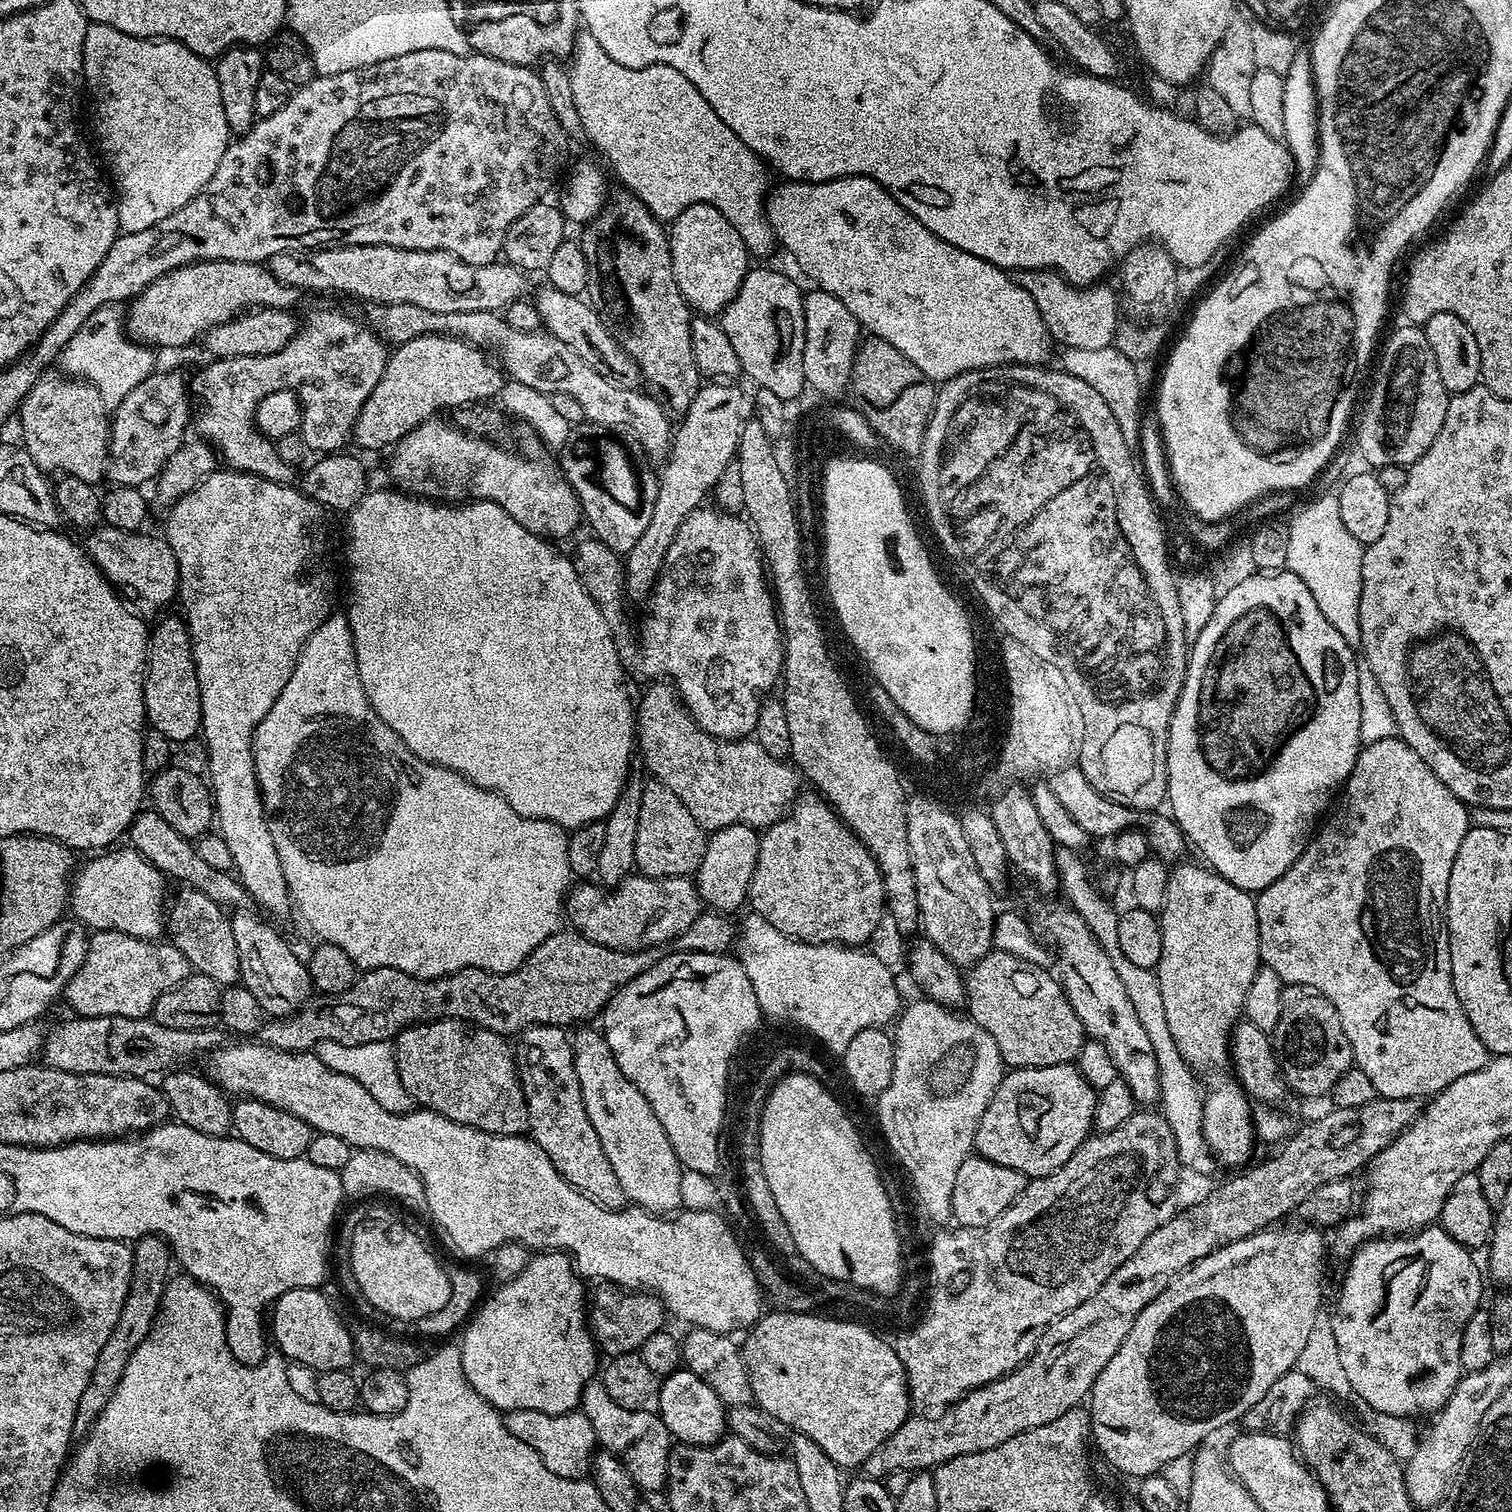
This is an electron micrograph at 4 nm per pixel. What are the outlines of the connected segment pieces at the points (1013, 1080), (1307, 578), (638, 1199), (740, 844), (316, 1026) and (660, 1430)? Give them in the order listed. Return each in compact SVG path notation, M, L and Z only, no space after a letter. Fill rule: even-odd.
M1075 1063L1005 1071L994 1098L990 1098L990 1106L986 1106L986 1114L982 1114L978 1122L975 1151L990 1162L998 1162L998 1166L1023 1172L1028 1178L1050 1174L1061 1168L1093 1131L1097 1095L1097 1089L1092 1088L1086 1078L1082 1078Z
M1335 495L1320 496L1312 500L1288 524L1290 546L1286 549L1287 571L1298 574L1306 582L1318 610L1322 610L1326 622L1346 638L1353 650L1360 646L1360 623L1358 602L1362 594L1362 558L1365 545L1350 535L1342 522Z
M584 1026L577 1032L580 1033L571 1037L572 1061L582 1090L582 1102L586 1102L586 1114L590 1114L598 1142L602 1142L602 1150L606 1150L610 1166L614 1166L625 1201L647 1212L675 1213L682 1204L684 1172L670 1146L670 1138L666 1138L666 1130L662 1130L662 1122L658 1122L658 1114L650 1110L646 1094L618 1070L618 1062L614 1062L603 1031L596 1029L595 1032L592 1026Z
M735 824L719 828L708 836L706 854L700 863L700 869L694 873L695 883L700 889L700 899L709 909L732 914L732 911L748 898L750 878L760 849L760 836L757 829L745 824Z
M561 930L550 934L550 938L546 938L546 942L542 942L542 946L538 946L526 958L526 962L522 962L522 966L518 966L509 972L491 972L490 970L482 970L481 968L463 968L457 972L451 972L448 976L439 976L433 980L420 980L416 976L406 974L402 970L394 970L393 968L373 968L365 971L363 975L357 979L356 985L350 990L346 990L337 996L325 996L316 994L309 999L304 1007L298 1009L294 1014L289 1016L281 1016L272 1018L265 1023L264 1028L258 1034L259 1043L269 1044L275 1048L281 1048L287 1052L307 1052L315 1049L316 1045L321 1044L324 1040L330 1042L338 1042L342 1046L362 1046L366 1042L382 1042L383 1040L391 1041L402 1030L406 1030L412 1024L426 1024L429 1020L467 1020L469 1024L474 1024L478 1028L485 1028L491 1032L497 1032L498 1035L508 1038L513 1034L519 1034L526 1028L532 1027L534 1024L554 1024L557 1026L568 1026L568 1023L583 1025L585 1022L592 1022L592 1019L599 1017L603 1013L604 1008L608 1004L609 998L618 991L622 986L626 986L626 982L630 982L634 978L638 978L638 974L642 974L646 970L650 970L650 966L654 966L666 954L665 945L650 946L642 952L620 952L617 948L607 948L598 942L590 942L590 938L581 936L575 930Z
M600 1380L584 1387L580 1410L590 1419L597 1443L623 1462L641 1493L658 1492L667 1485L672 1437L657 1413L623 1409L610 1398Z

